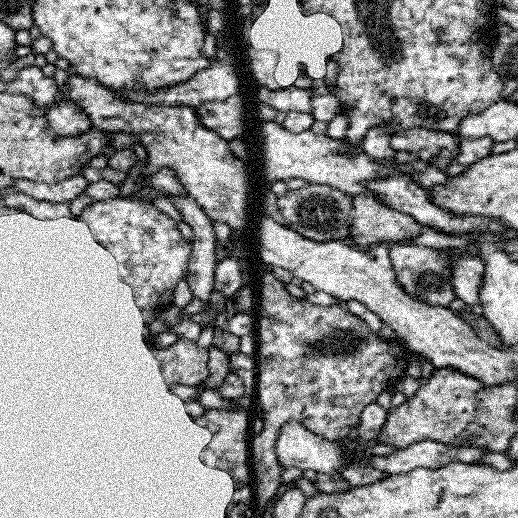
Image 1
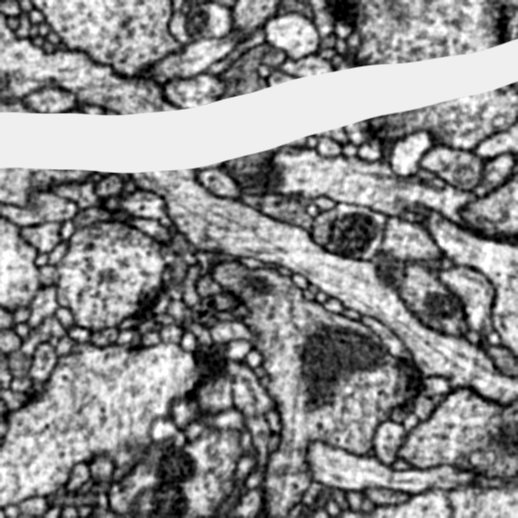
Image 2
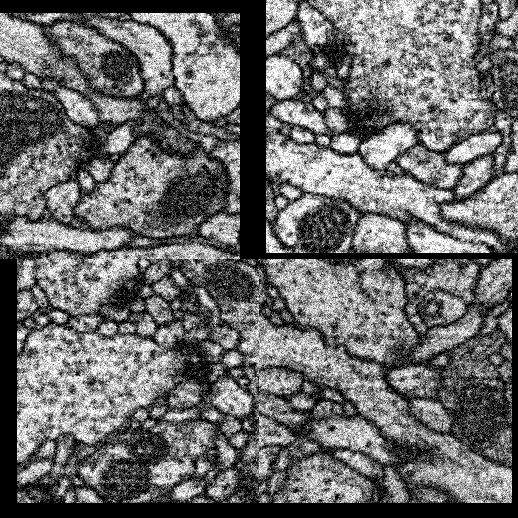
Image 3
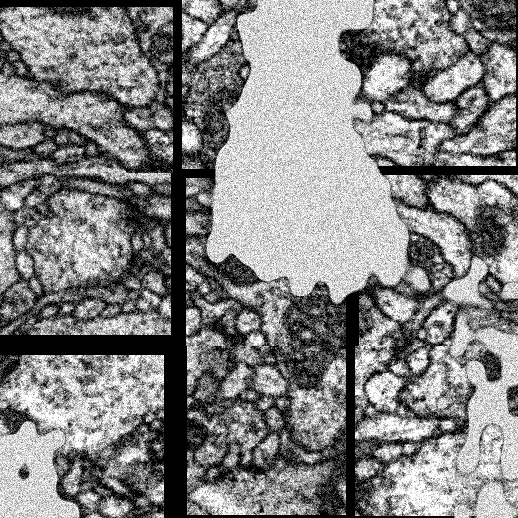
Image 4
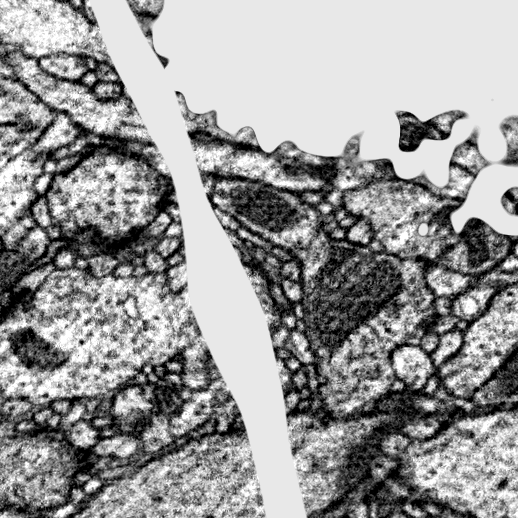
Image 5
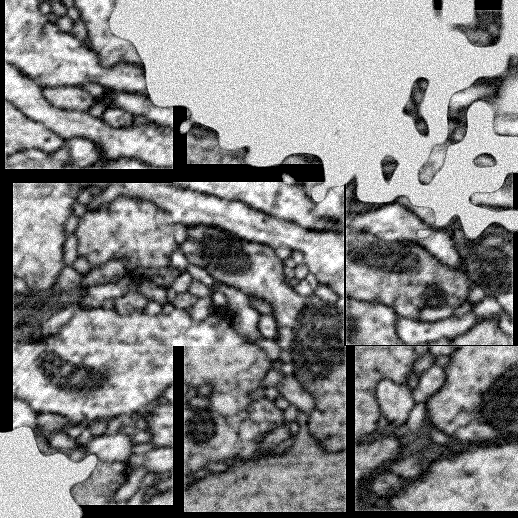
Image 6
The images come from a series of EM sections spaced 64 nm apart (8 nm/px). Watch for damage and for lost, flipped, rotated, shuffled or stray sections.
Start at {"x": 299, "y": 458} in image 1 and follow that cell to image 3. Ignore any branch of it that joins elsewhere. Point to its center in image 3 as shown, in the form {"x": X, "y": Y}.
{"x": 25, "y": 236}

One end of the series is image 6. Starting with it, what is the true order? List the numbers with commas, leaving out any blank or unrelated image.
6, 5, 4, 3, 2, 1

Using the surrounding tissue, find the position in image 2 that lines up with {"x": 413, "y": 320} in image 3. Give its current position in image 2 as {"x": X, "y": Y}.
{"x": 182, "y": 35}

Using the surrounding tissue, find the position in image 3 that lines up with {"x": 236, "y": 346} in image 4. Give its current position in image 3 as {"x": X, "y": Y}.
{"x": 213, "y": 368}

